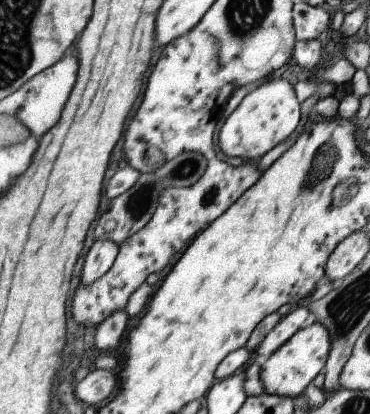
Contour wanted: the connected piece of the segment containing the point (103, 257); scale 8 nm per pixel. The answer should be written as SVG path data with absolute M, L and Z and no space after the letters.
M109 239L93 241L93 245L89 247L89 251L83 259L81 283L89 285L89 283L93 283L102 277L113 264L117 253L118 245L115 245L113 241L109 241Z

